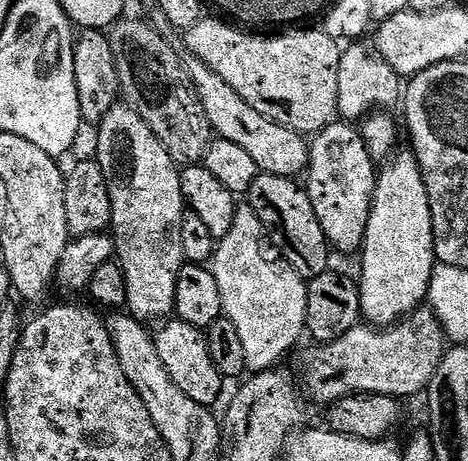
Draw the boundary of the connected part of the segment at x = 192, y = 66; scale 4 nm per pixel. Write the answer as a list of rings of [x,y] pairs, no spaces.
[[[192,58],[186,64],[186,71],[199,91],[199,101],[203,103],[203,112],[211,122],[214,134],[219,139],[228,139],[230,143],[241,145],[253,161],[257,161],[260,172],[271,177],[299,177],[303,170],[308,170],[312,162],[311,149],[308,140],[302,134],[291,131],[267,119],[253,105],[249,105],[237,93],[233,85],[229,85],[215,71],[211,71],[197,58]]]

